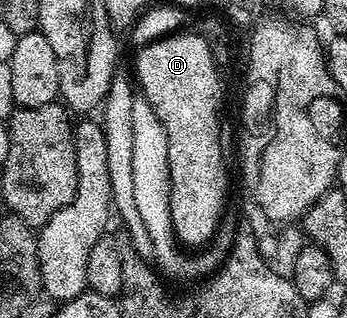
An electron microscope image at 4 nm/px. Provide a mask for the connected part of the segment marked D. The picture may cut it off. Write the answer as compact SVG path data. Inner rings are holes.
M190 32L170 33L166 37L156 37L154 41L140 48L135 58L133 78L142 97L149 100L161 124L165 124L165 132L169 136L171 229L182 245L184 242L187 246L202 248L211 241L219 227L225 213L223 205L227 202L227 162L223 159L223 138L219 135L221 103L215 98L215 70L211 70L207 46L203 46L203 42Z

